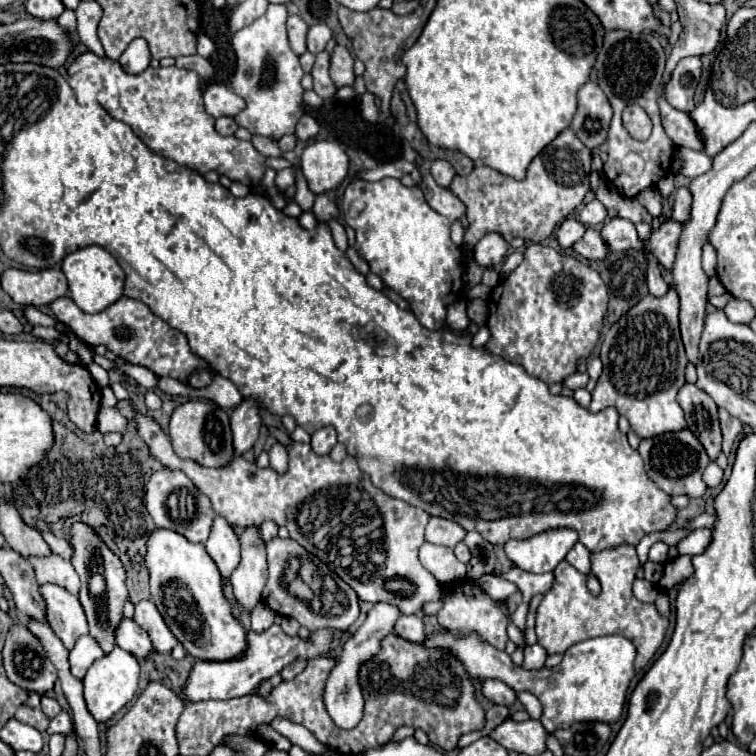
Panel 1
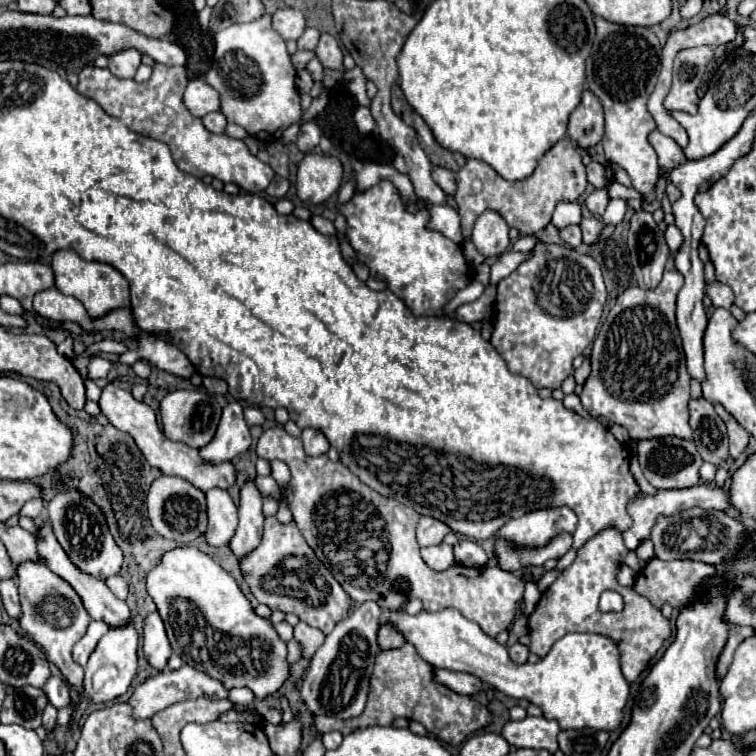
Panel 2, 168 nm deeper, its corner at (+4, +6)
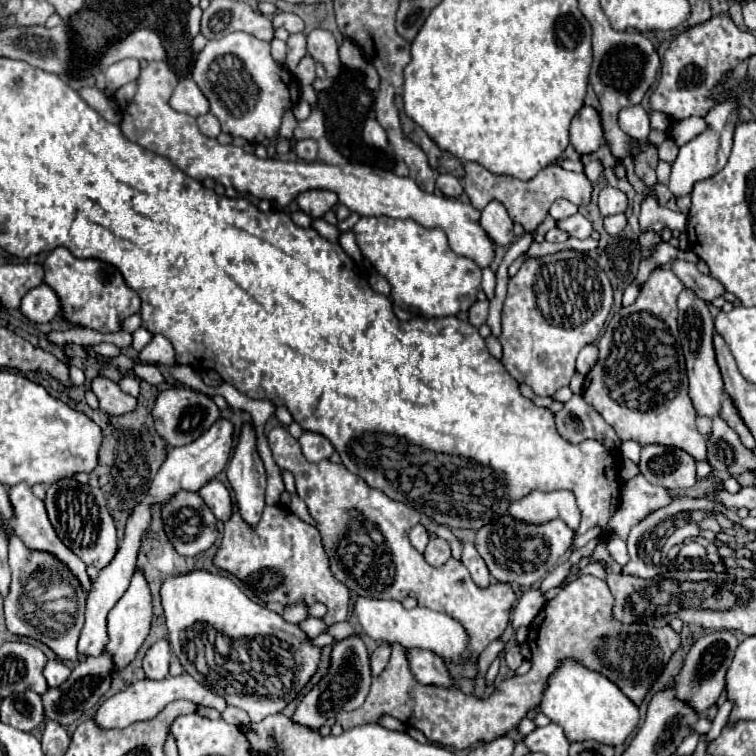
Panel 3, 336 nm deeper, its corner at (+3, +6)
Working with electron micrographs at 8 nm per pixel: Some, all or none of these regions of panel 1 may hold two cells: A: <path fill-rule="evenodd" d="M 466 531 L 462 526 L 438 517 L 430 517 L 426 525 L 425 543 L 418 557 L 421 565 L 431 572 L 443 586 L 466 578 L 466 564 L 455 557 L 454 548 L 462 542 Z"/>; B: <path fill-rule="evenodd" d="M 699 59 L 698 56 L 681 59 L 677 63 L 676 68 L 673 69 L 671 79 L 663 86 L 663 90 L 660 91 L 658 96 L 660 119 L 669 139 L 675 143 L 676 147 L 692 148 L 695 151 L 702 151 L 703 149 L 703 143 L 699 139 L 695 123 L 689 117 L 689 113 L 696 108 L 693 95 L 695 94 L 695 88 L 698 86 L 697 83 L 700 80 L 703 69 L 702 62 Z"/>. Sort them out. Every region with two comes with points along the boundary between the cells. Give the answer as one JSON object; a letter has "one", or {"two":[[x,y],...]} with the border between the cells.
{"A":{"two":[[425,541],[448,546],[453,549]]},"B":{"two":[[663,90],[665,99],[670,105],[688,113]]}}

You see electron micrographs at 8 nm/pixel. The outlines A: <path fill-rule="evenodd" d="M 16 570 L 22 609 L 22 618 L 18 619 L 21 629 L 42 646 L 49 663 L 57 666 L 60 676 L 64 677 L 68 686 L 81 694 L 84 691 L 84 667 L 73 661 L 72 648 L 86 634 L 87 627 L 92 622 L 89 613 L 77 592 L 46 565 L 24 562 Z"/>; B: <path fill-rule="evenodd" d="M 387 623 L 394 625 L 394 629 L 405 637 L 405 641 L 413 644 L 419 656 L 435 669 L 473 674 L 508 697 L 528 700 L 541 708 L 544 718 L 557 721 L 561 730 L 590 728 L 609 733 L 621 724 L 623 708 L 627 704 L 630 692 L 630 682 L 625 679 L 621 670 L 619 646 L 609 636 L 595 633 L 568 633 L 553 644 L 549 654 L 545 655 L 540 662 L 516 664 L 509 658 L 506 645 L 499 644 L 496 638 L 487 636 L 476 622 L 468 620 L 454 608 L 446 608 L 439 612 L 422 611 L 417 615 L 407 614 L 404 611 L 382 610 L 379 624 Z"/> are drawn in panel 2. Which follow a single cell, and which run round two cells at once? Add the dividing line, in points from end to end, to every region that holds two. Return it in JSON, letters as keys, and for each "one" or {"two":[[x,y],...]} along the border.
{"A":"one","B":"one"}

